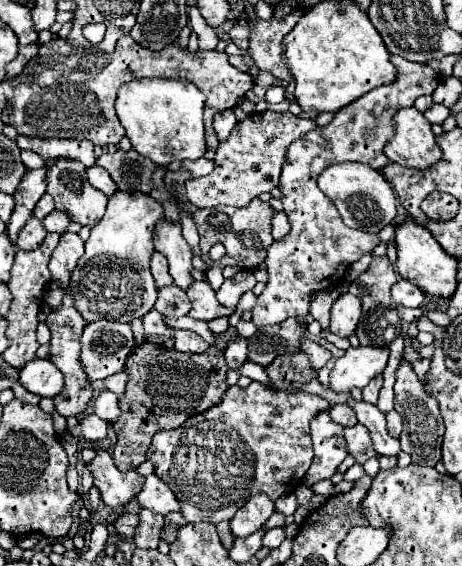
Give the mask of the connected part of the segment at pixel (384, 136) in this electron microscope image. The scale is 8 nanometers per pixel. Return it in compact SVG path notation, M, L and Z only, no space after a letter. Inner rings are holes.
M389 55L389 61L397 69L397 83L371 89L367 95L337 111L329 125L305 133L287 149L279 191L291 231L267 249L265 261L269 279L265 291L259 295L257 305L251 311L251 321L257 327L277 325L289 317L307 315L313 293L335 289L343 281L345 271L381 243L379 235L375 233L353 231L343 225L335 205L331 205L331 201L327 201L327 197L323 197L323 193L319 191L317 177L325 167L343 161L359 161L369 165L371 169L385 167L389 161L383 153L383 145L387 145L391 133L395 133L393 117L397 109L411 107L417 97L433 95L433 91L437 89L439 75L429 65L403 61L403 57L395 55Z

